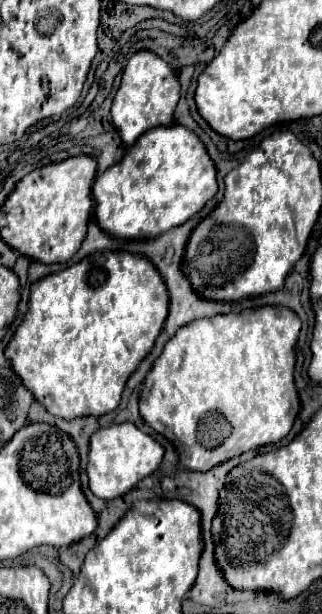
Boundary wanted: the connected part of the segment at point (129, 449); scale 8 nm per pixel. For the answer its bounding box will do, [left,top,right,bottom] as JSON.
[89,422,163,500]

